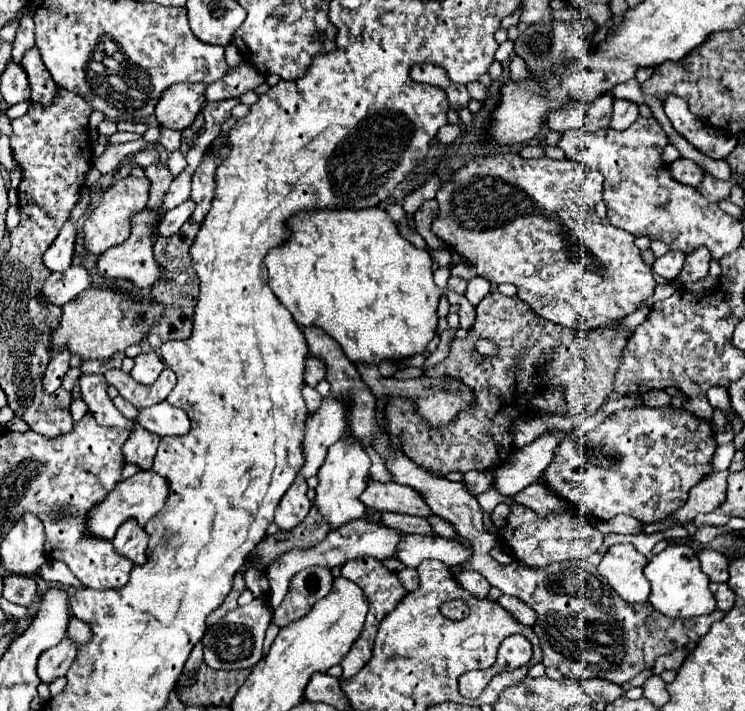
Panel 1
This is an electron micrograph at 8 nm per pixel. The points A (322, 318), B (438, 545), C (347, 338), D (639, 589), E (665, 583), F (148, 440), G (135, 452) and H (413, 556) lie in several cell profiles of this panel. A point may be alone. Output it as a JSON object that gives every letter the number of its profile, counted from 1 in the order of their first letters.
{"A":1,"B":2,"C":1,"D":3,"E":4,"F":5,"G":5,"H":2}

